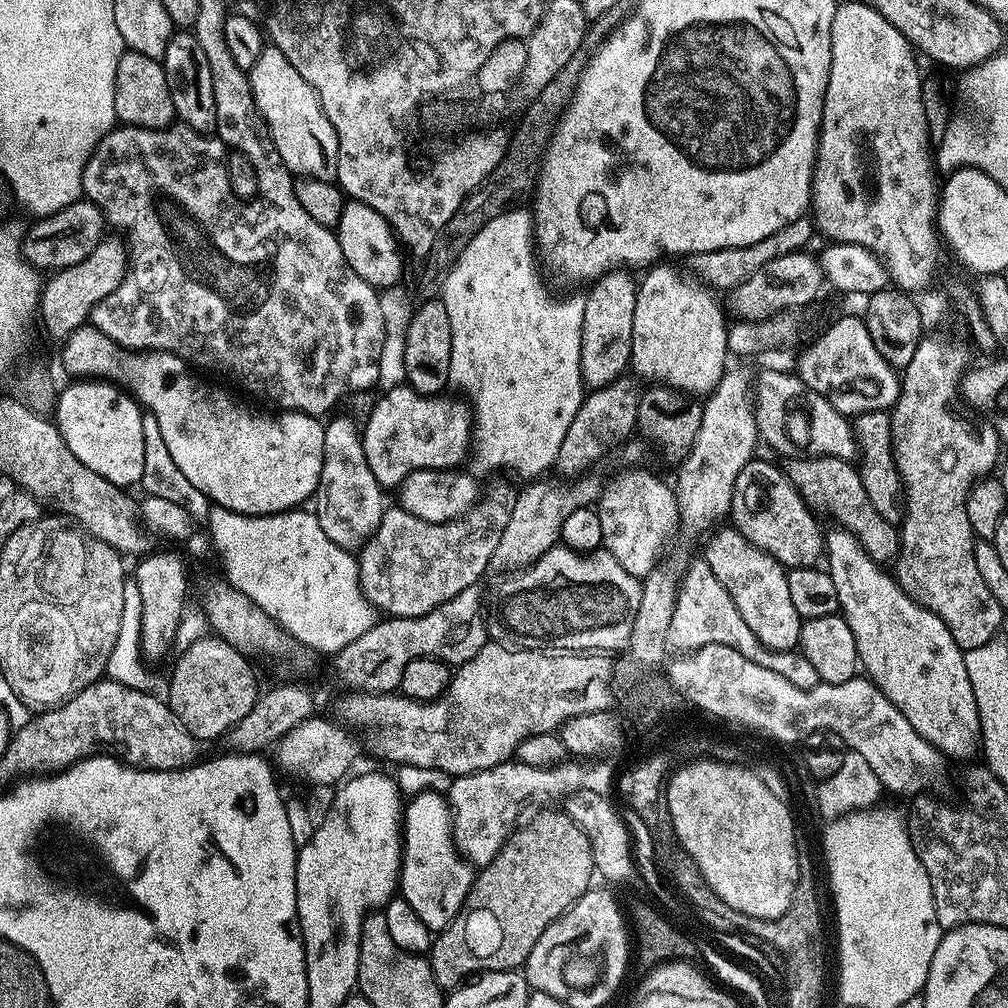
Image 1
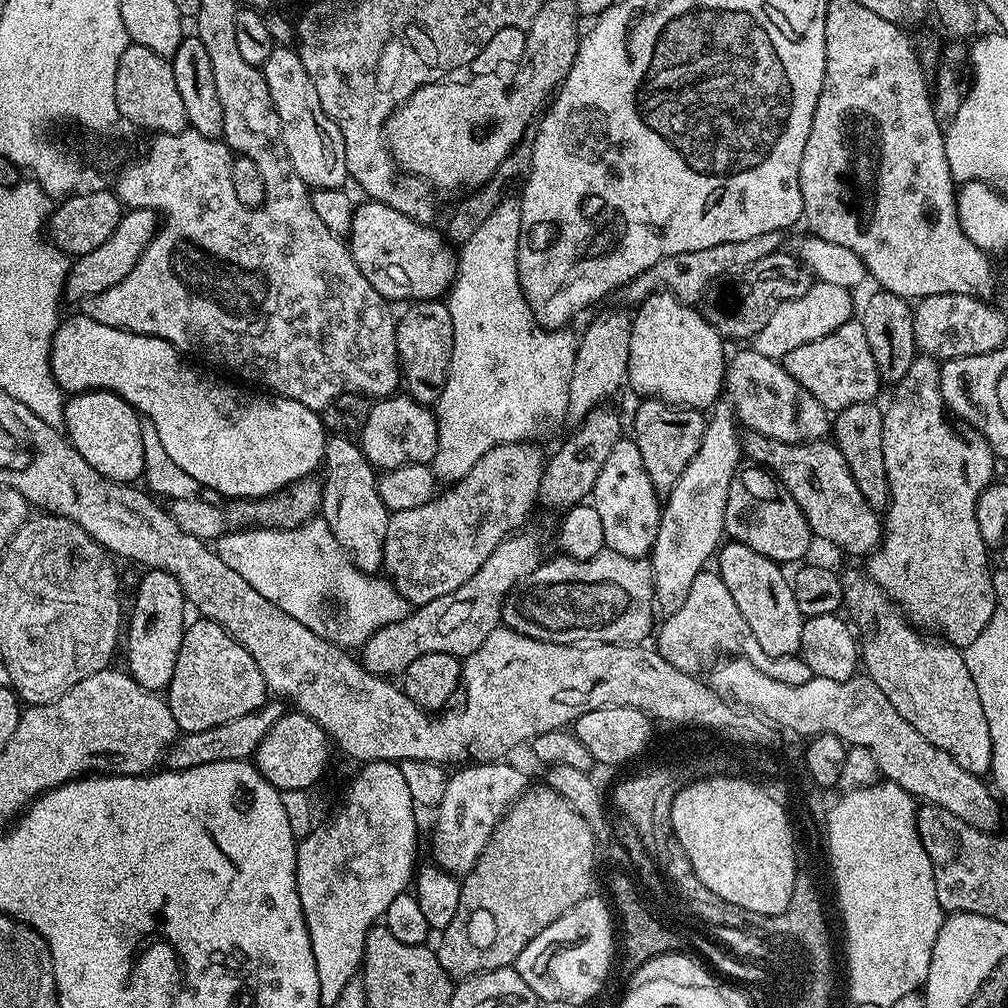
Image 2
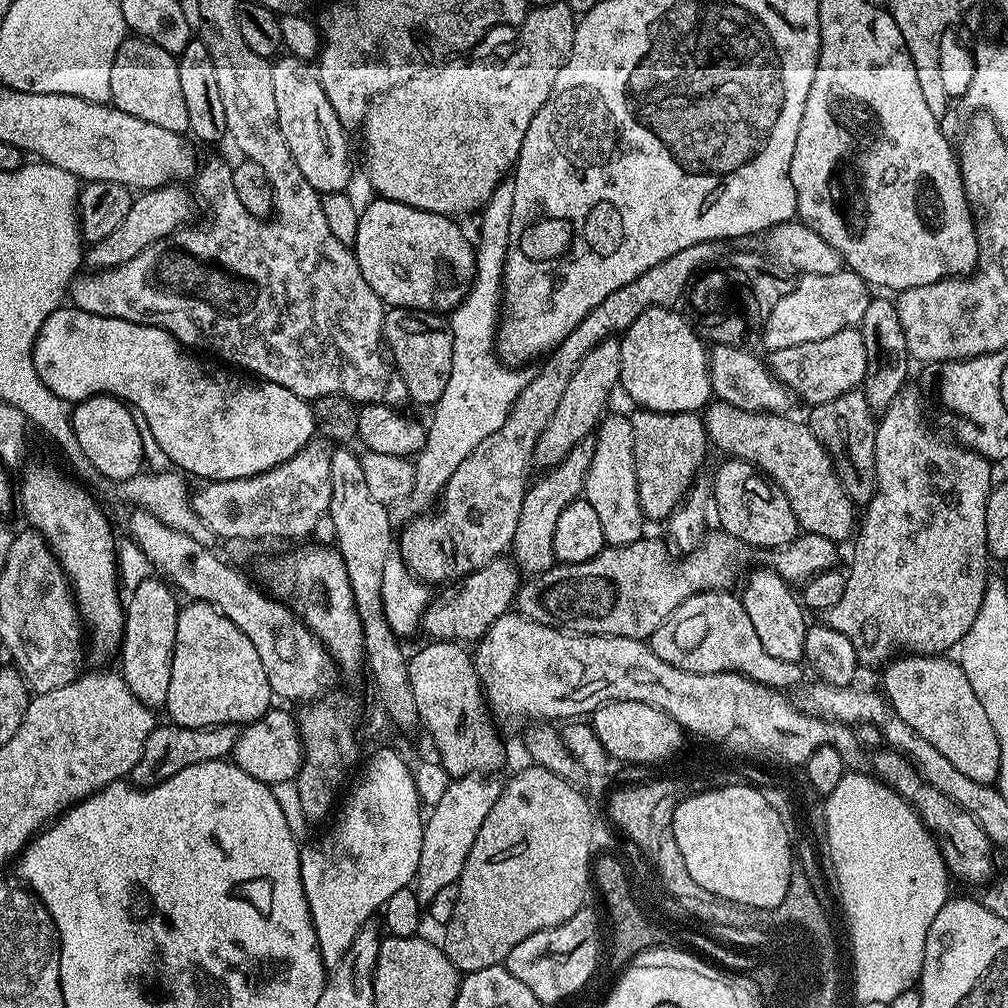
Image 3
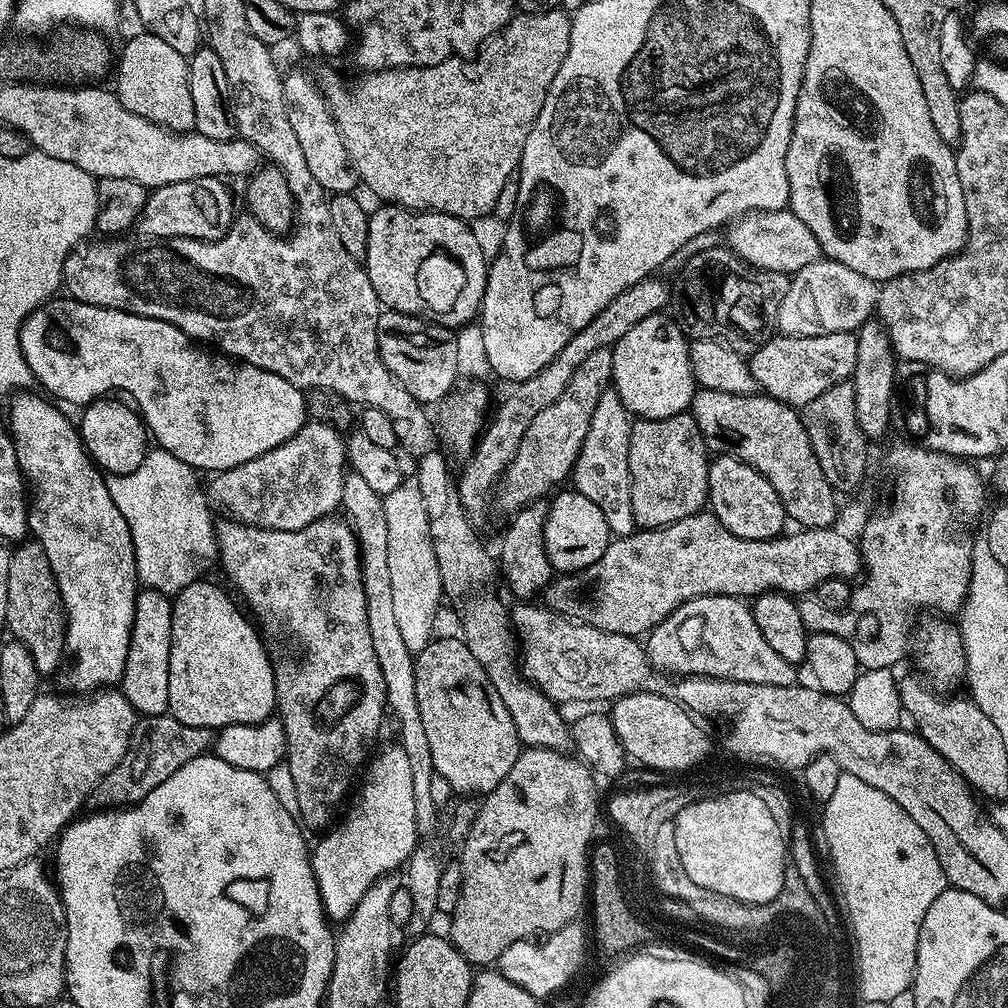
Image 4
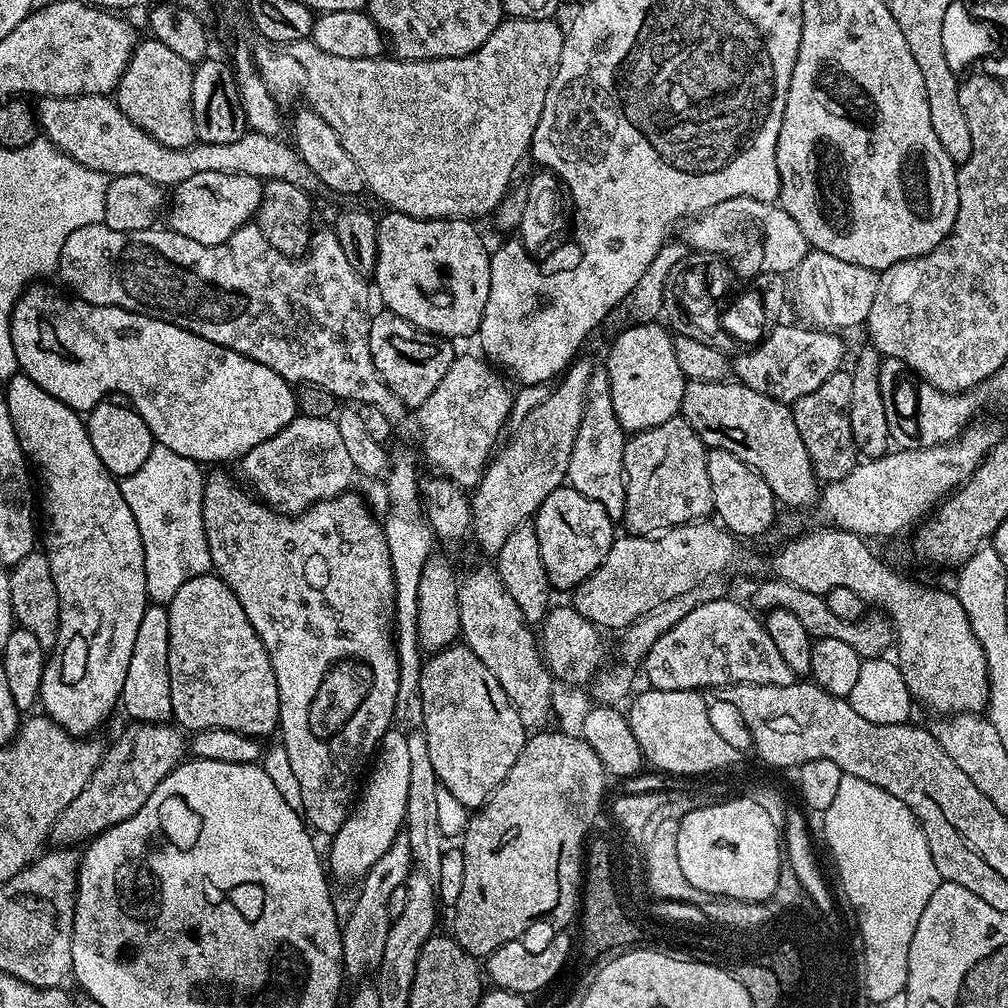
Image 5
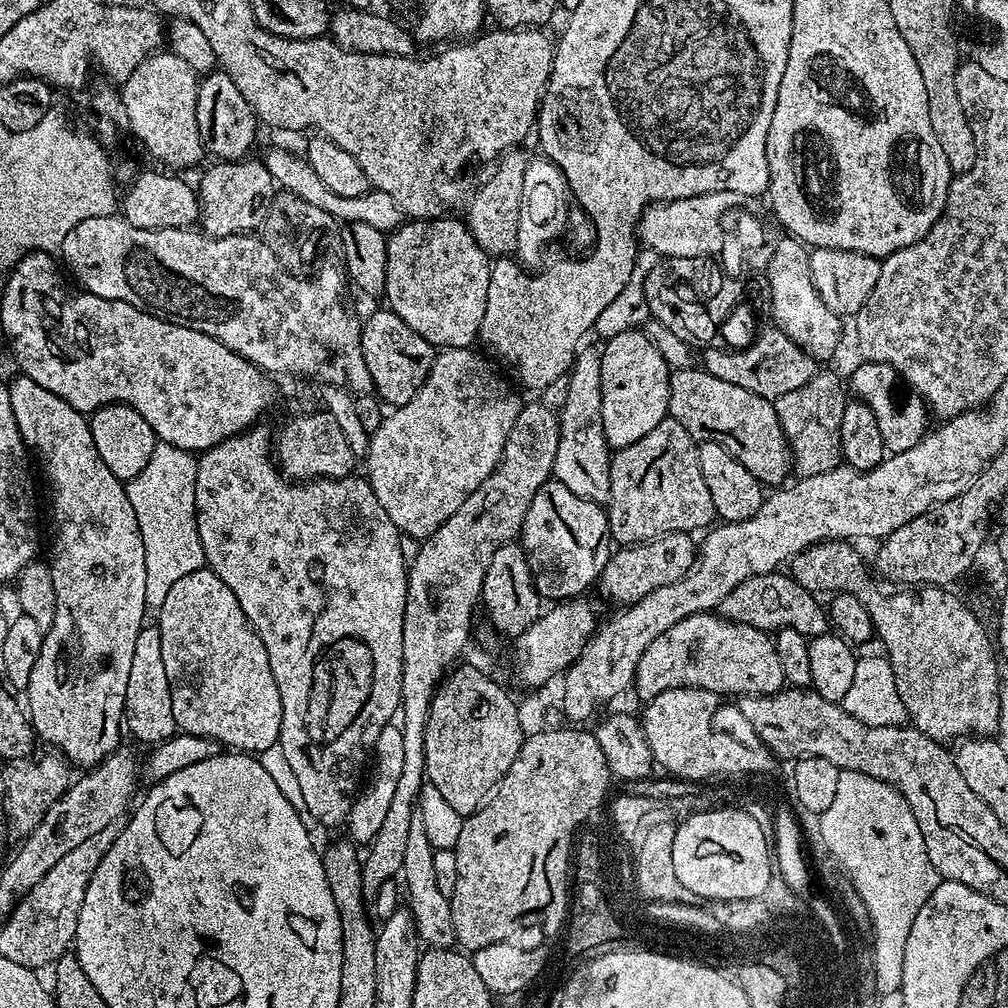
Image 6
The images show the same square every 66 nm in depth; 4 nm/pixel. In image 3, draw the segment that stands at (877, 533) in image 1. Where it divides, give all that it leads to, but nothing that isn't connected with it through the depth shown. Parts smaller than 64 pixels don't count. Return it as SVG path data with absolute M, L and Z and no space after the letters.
M717 399L709 403L703 409L702 419L704 428L708 432L709 441L716 444L722 451L728 452L729 457L743 460L745 464L753 469L759 470L767 476L772 483L777 484L786 494L790 502L790 510L794 510L794 518L800 524L805 533L813 532L822 538L830 538L837 542L843 542L848 535L853 535L858 524L858 508L846 495L844 486L836 468L832 464L830 454L818 442L811 427L807 423L799 424L787 415L773 415L771 412L751 412L750 410L739 409L738 406L728 405L726 401Z

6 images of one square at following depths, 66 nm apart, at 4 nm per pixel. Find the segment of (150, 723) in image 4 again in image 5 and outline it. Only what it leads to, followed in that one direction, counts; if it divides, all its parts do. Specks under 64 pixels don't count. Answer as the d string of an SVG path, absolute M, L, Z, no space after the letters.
M132 722L129 725L117 738L116 745L107 749L94 774L90 774L90 782L82 786L78 798L58 814L50 833L51 843L56 843L53 845L83 845L89 838L100 835L118 822L126 822L126 818L138 814L138 810L146 806L146 798L150 798L156 787L185 759L186 736L179 727L171 723Z

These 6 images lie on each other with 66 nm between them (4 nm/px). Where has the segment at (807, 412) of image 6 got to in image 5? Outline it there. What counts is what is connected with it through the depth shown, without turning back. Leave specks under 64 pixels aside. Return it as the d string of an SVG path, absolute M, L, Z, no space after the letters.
M841 370L822 382L814 394L806 394L791 405L792 417L798 426L798 434L802 434L802 442L806 442L817 481L831 482L846 478L846 474L850 474L852 467L858 463L854 434L850 430L851 389L851 371Z

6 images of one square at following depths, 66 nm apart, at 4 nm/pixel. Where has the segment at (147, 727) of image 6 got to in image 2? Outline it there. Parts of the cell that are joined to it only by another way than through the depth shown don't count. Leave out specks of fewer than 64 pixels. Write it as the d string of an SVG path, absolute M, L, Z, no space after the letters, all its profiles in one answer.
M148 570L143 573L140 585L136 588L136 601L132 604L132 617L126 620L126 644L128 640L129 676L146 690L163 693L174 678L174 666L178 662L178 650L182 646L186 619L184 608L186 601L182 586L170 572Z

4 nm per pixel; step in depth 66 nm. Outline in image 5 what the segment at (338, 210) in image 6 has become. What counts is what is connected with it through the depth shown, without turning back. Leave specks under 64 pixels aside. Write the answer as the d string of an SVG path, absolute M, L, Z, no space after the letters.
M58 96L41 99L39 104L38 124L43 135L67 156L73 156L88 168L94 168L109 177L138 174L161 186L175 186L186 182L186 178L194 178L194 174L218 170L219 173L250 174L265 182L290 182L309 194L316 194L322 188L319 178L314 170L310 170L310 166L306 166L299 151L291 143L283 144L282 139L275 136L248 130L238 142L197 142L188 148L171 148L162 146L162 142L130 122L130 118L126 118L126 114L122 114L116 105L115 99L108 96Z

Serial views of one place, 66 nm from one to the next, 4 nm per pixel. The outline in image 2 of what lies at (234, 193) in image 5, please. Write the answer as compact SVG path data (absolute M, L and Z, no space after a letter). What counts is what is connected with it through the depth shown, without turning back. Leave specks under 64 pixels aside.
M134 208L125 211L121 215L118 226L114 226L114 234L110 234L110 238L106 238L102 246L97 246L95 250L90 250L90 254L77 256L71 261L68 281L64 284L64 296L80 302L85 296L96 296L102 290L122 283L130 274L130 270L134 270L136 261L156 235L157 227L156 209Z

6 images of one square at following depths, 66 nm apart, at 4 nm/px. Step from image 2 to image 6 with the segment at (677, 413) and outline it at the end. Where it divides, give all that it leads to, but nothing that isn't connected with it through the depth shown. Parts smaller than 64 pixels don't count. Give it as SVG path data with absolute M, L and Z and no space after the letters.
M665 418L638 442L619 449L613 455L610 468L610 498L606 505L608 513L608 532L613 541L620 546L647 544L669 532L695 533L695 528L707 529L717 519L714 498L702 478L702 466L698 466L698 444L682 426L682 422Z

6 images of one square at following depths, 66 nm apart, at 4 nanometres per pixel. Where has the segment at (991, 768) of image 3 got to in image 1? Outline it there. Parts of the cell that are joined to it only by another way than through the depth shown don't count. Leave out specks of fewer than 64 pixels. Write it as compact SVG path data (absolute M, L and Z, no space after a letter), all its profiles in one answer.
M832 526L832 529L824 532L824 542L828 560L826 570L830 578L834 578L840 612L854 634L860 663L867 677L901 712L906 722L910 722L910 726L914 726L914 730L918 730L926 742L940 751L941 757L953 756L956 760L971 761L971 756L981 751L982 737L974 686L970 686L970 674L966 674L965 649L954 642L942 618L926 610L917 600L911 600L896 581L895 575L870 558L870 554L860 545L859 536L839 526Z

